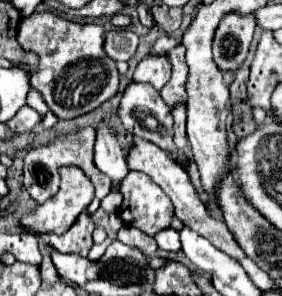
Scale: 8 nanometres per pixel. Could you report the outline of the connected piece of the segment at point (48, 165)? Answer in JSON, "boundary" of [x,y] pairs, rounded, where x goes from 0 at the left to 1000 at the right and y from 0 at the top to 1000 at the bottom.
{"boundary":[[[309,426],[280,446],[245,446],[245,453],[209,453],[195,459],[188,480],[160,493],[131,493],[96,514],[89,554],[82,554],[82,588],[89,588],[89,628],[96,649],[124,682],[160,682],[188,669],[209,642],[202,628],[202,574],[227,561],[273,561],[301,588],[316,588],[316,608],[337,628],[337,669],[372,669],[372,655],[394,642],[394,601],[379,601],[365,581],[351,581],[330,554],[330,466],[337,466],[337,432]]]}

